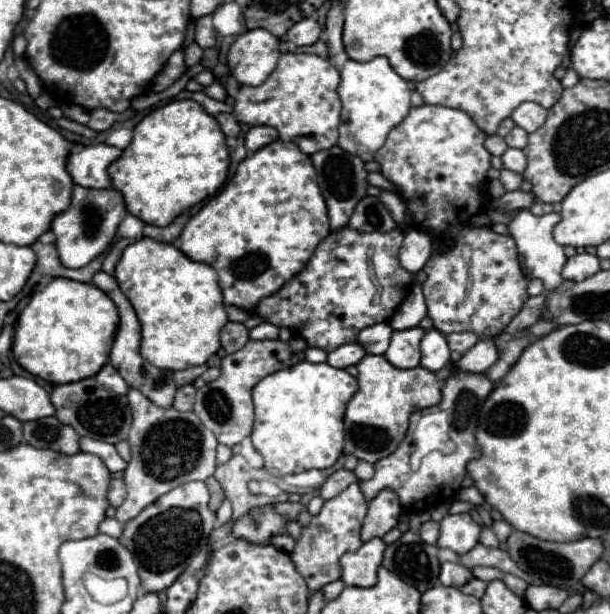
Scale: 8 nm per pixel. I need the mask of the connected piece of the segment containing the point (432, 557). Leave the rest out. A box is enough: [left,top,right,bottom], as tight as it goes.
[382,531,440,593]

